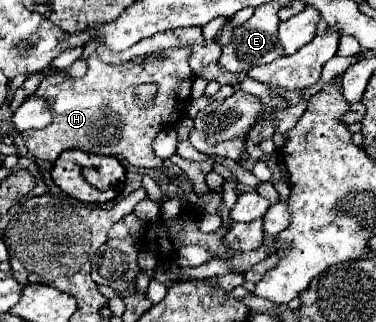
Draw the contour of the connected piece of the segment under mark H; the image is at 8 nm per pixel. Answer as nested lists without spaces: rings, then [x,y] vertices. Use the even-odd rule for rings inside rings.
[[[191,47],[181,49],[161,49],[153,59],[143,65],[123,63],[123,65],[105,65],[97,59],[97,55],[89,55],[87,73],[83,77],[61,77],[59,81],[51,81],[51,75],[45,77],[37,95],[49,103],[53,121],[45,129],[25,131],[23,143],[29,153],[43,161],[55,161],[61,151],[79,149],[95,155],[111,155],[125,159],[129,165],[139,169],[159,169],[163,159],[153,153],[153,141],[159,131],[171,129],[181,117],[187,115],[187,103],[191,97],[191,85],[195,75],[191,75],[191,67],[187,63]],[[141,83],[157,83],[159,91],[149,109],[141,109],[137,105],[135,87]],[[113,113],[117,113],[117,122],[113,123]]]

